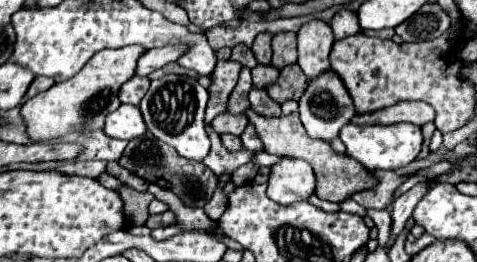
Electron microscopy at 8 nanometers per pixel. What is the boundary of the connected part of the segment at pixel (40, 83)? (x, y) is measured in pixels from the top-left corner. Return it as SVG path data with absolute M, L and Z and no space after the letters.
M35 77L35 81L31 83L29 91L25 93L25 99L23 99L23 101L35 97L37 93L41 93L41 91L45 91L45 89L49 89L49 87L53 87L53 85L55 85L55 79L51 79L51 77Z

